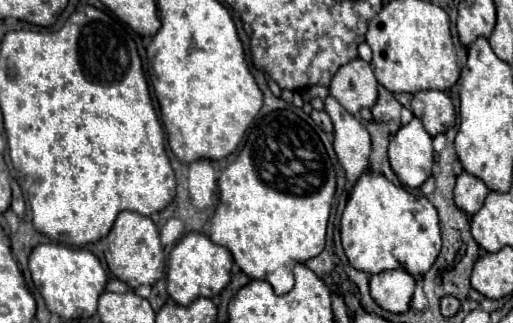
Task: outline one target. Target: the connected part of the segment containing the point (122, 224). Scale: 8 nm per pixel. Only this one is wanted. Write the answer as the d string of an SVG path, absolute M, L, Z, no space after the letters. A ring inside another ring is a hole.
M120 212L106 236L105 259L110 273L132 288L160 280L164 274L164 248L156 224L138 212Z

